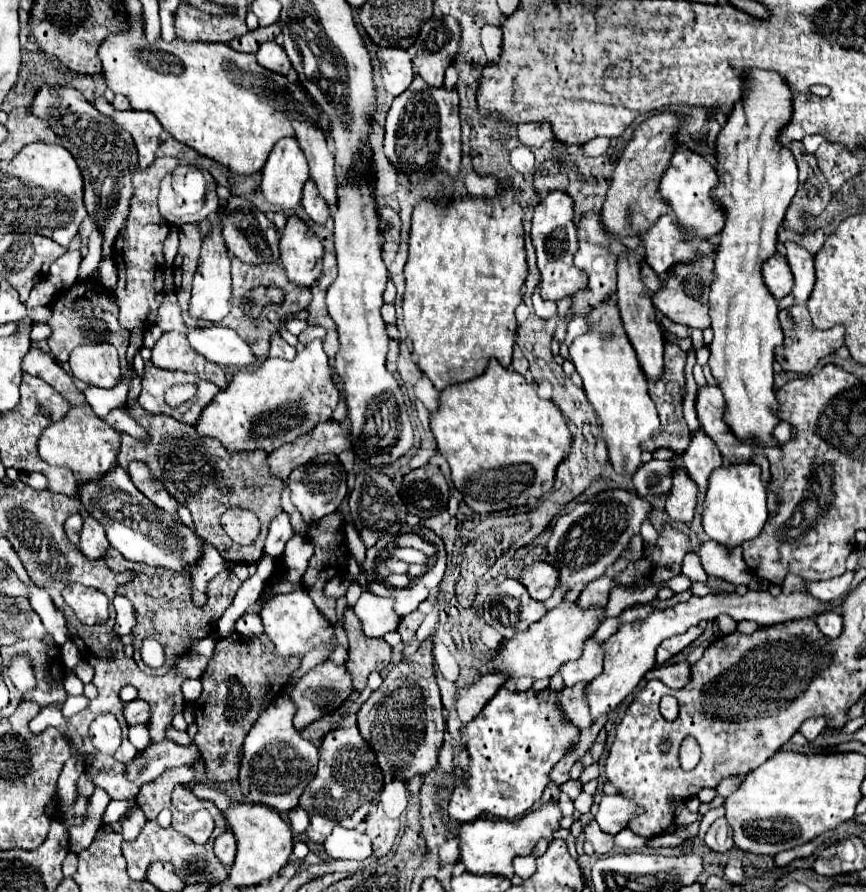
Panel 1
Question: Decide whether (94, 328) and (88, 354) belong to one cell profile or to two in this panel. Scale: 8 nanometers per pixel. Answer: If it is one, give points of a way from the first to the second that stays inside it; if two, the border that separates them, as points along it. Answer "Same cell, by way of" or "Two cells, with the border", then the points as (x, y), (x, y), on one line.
Two cells, with the border (68, 363), (71, 353), (78, 346), (88, 344), (99, 344), (104, 342), (112, 343), (118, 349), (118, 358), (120, 359), (120, 368), (123, 375)

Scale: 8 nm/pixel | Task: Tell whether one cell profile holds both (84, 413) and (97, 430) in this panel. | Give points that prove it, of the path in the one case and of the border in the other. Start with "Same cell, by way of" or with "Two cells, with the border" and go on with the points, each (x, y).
Same cell, by way of (90, 428)

